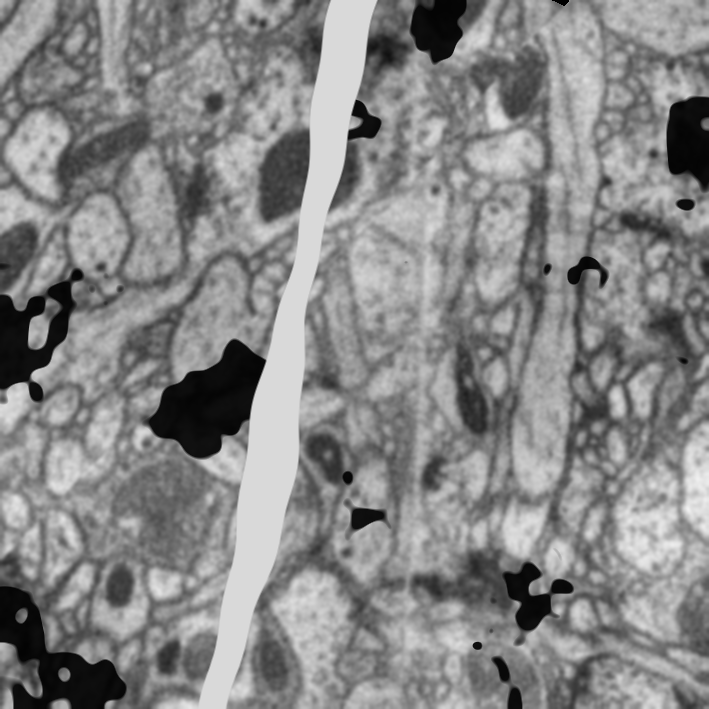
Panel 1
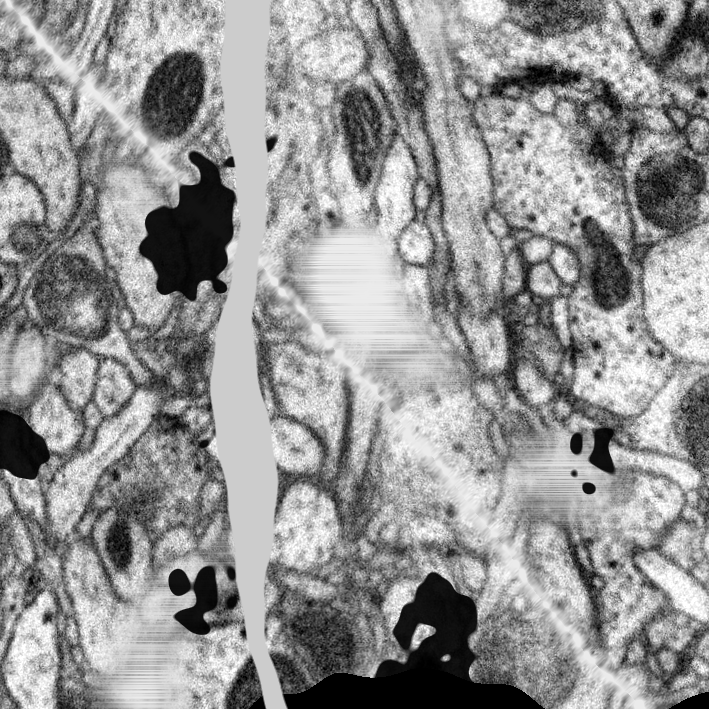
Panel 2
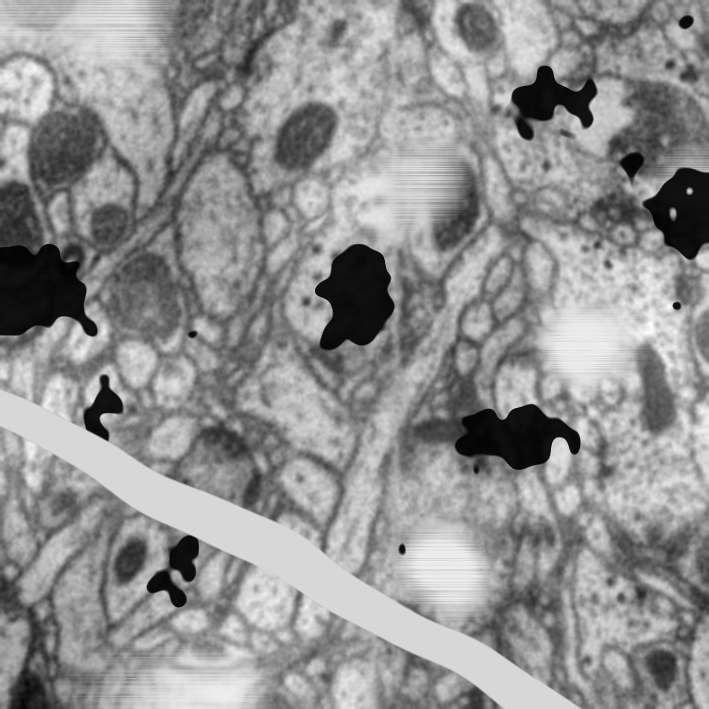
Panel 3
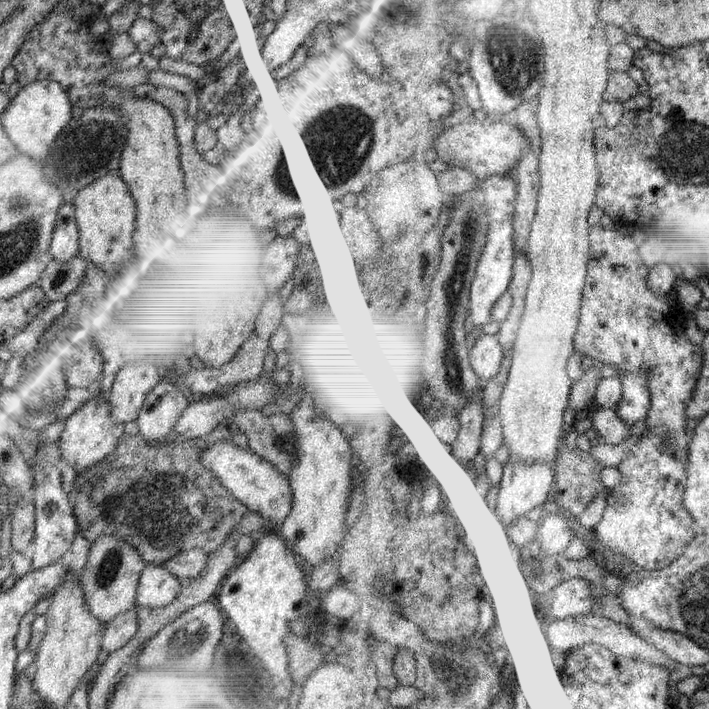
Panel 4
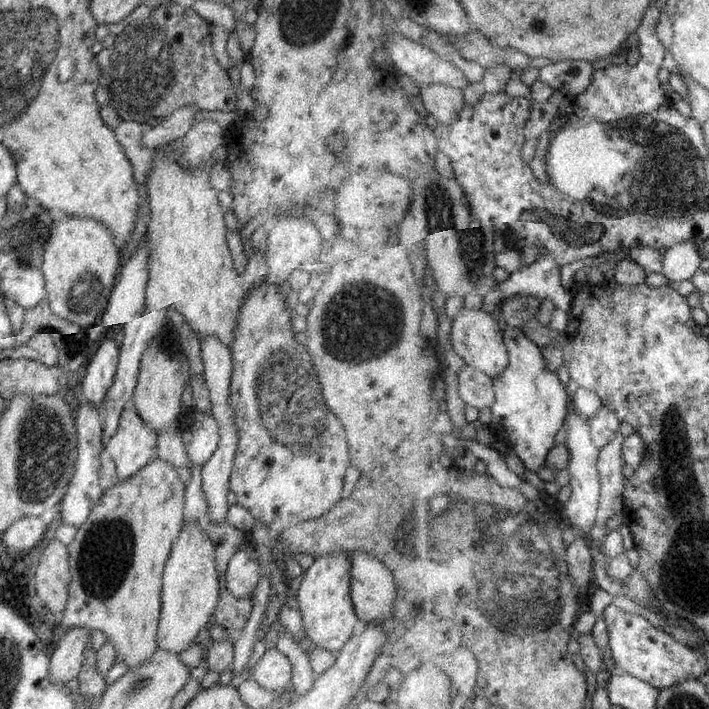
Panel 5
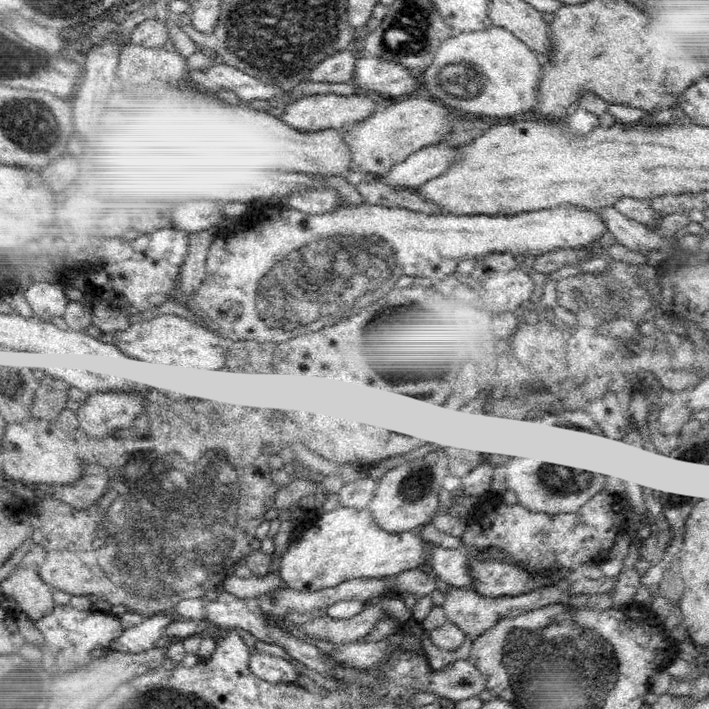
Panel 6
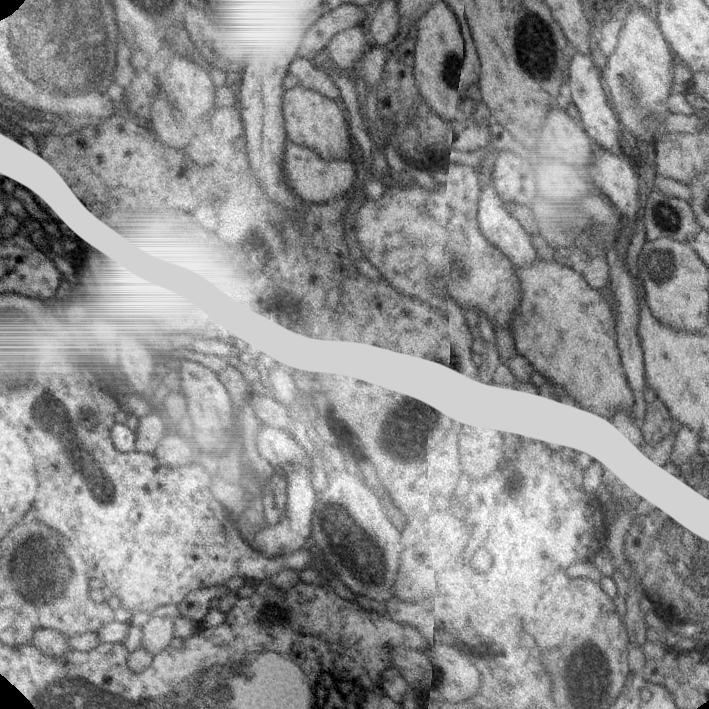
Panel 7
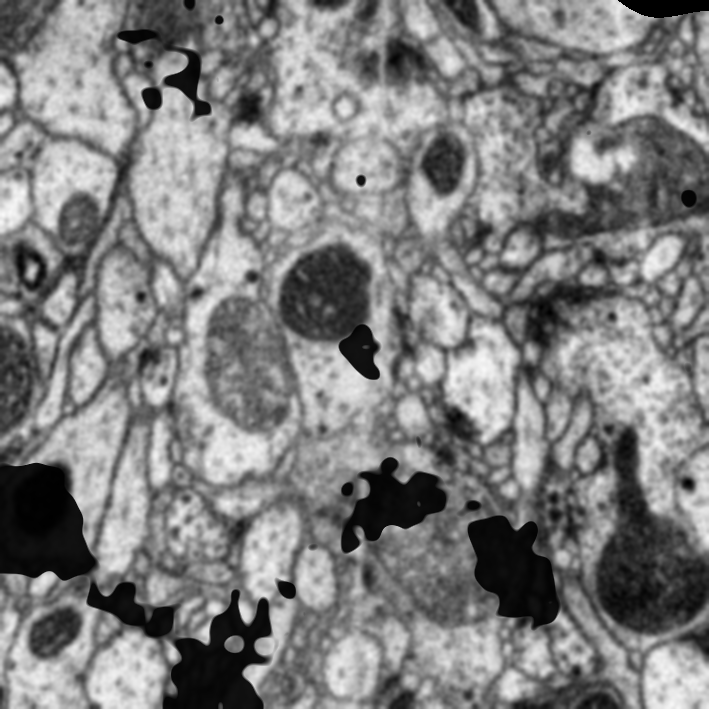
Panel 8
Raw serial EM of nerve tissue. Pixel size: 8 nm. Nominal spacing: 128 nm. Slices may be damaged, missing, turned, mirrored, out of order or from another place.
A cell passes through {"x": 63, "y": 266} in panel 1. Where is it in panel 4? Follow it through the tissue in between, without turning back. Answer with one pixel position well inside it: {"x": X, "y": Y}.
{"x": 65, "y": 245}

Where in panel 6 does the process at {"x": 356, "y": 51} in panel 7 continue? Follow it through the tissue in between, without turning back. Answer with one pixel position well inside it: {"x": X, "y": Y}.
{"x": 47, "y": 302}

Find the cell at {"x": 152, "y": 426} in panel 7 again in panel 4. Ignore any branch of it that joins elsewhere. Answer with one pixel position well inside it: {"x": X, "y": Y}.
{"x": 609, "y": 423}

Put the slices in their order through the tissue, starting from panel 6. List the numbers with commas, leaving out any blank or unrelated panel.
6, 8, 5, 7, 3, 2, 4, 1

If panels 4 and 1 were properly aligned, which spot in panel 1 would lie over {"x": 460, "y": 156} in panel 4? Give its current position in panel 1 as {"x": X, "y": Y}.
{"x": 468, "y": 167}

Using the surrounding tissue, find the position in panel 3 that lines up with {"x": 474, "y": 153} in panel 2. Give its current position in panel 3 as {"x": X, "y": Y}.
{"x": 552, "y": 261}

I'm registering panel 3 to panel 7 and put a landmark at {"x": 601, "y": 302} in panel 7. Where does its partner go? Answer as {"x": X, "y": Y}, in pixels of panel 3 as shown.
{"x": 170, "y": 217}

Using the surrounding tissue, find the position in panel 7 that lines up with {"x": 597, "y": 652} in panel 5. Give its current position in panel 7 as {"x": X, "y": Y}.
{"x": 50, "y": 244}

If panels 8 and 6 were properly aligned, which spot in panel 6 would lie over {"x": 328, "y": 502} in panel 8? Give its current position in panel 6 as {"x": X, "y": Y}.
{"x": 196, "y": 404}

